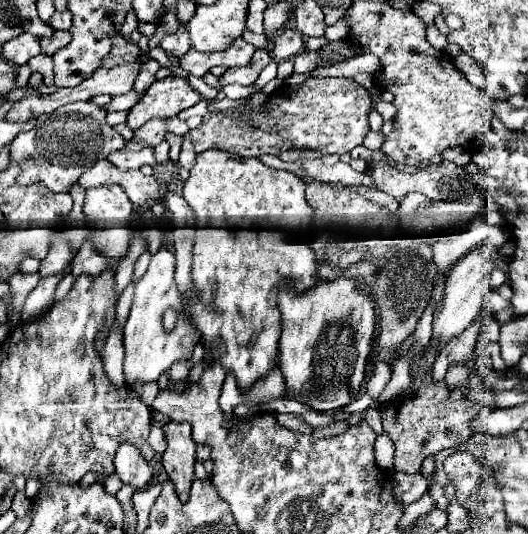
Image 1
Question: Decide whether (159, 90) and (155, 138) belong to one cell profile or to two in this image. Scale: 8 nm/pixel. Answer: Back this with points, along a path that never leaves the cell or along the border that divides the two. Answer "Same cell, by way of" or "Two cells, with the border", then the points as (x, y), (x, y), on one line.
Two cells, with the border (134, 131), (140, 129), (140, 127), (142, 127), (144, 123), (147, 123), (152, 119), (168, 119)

